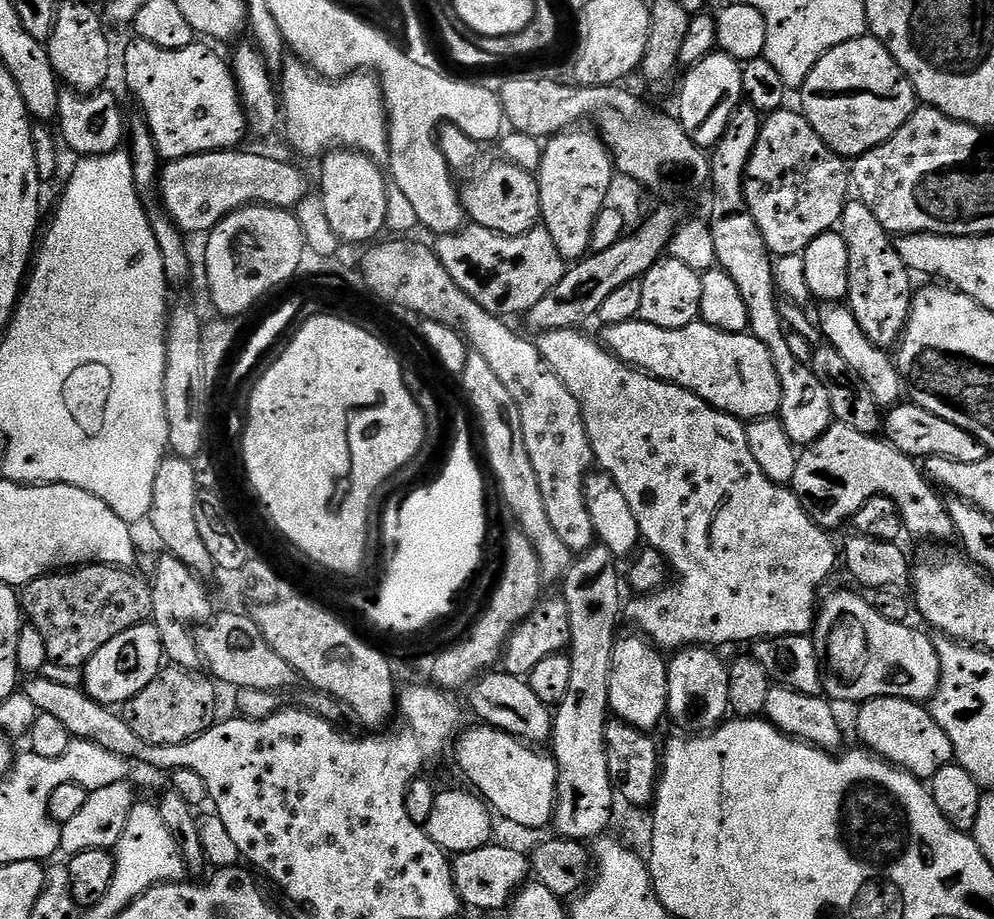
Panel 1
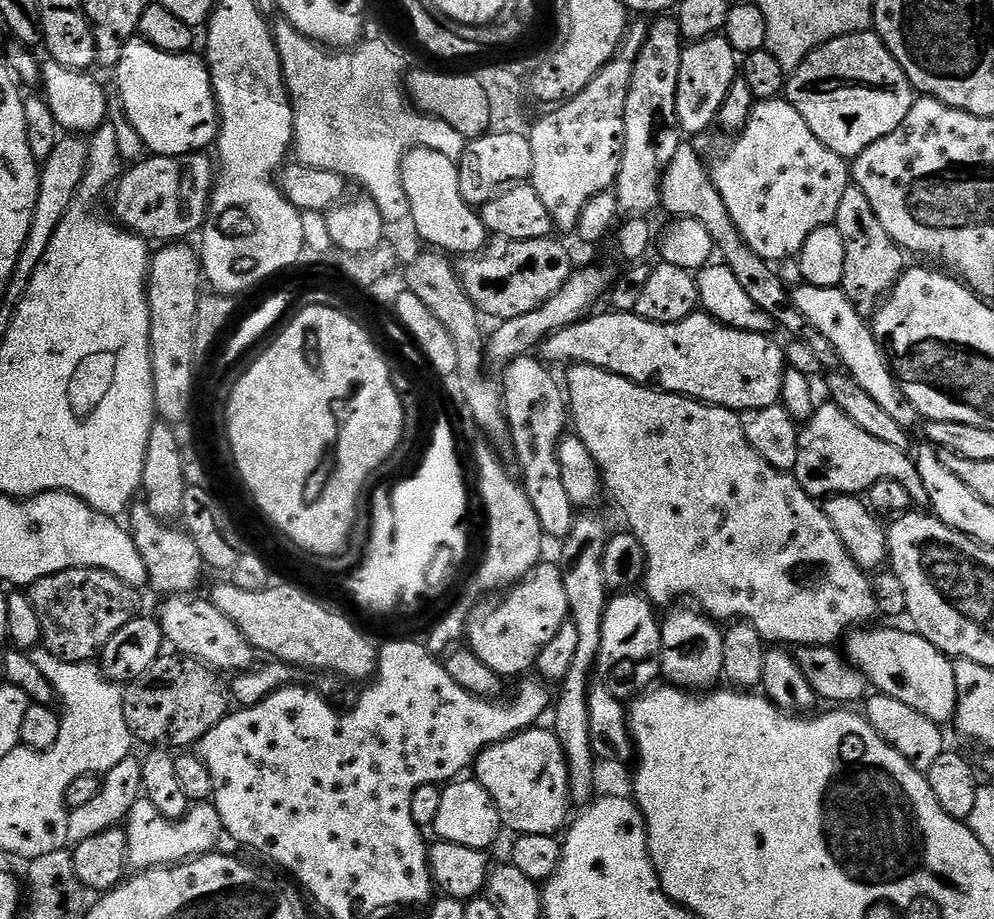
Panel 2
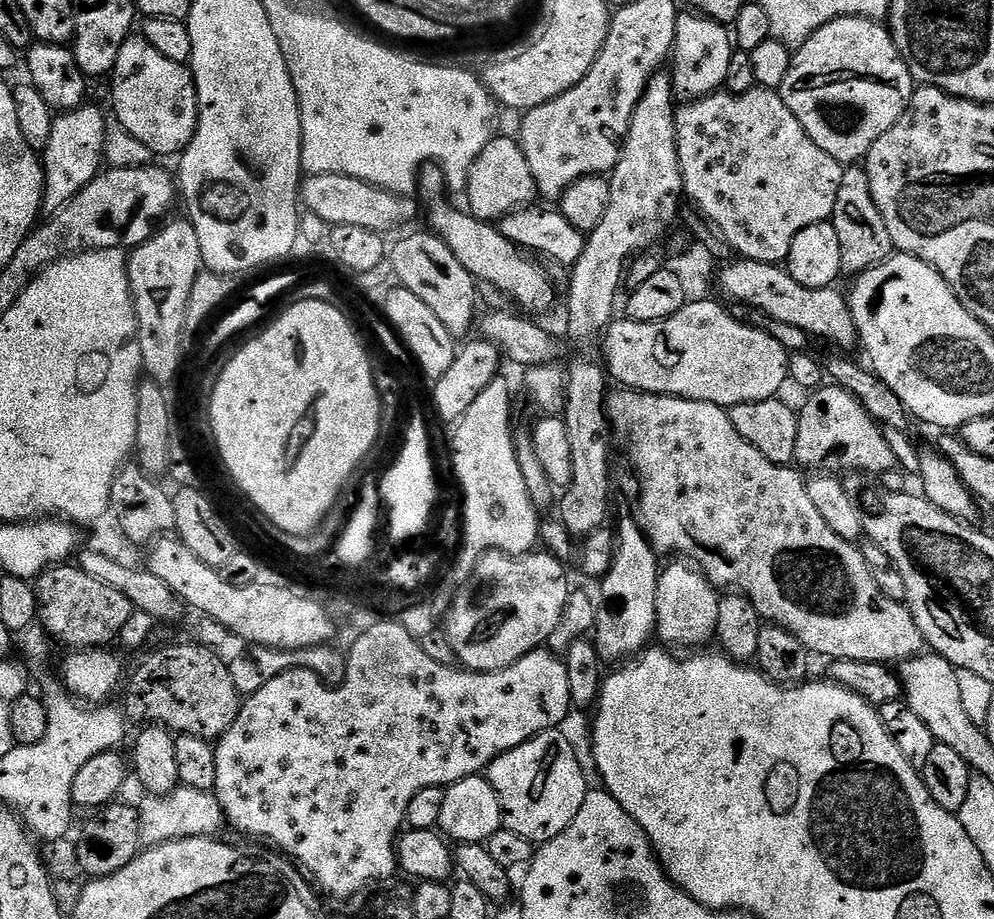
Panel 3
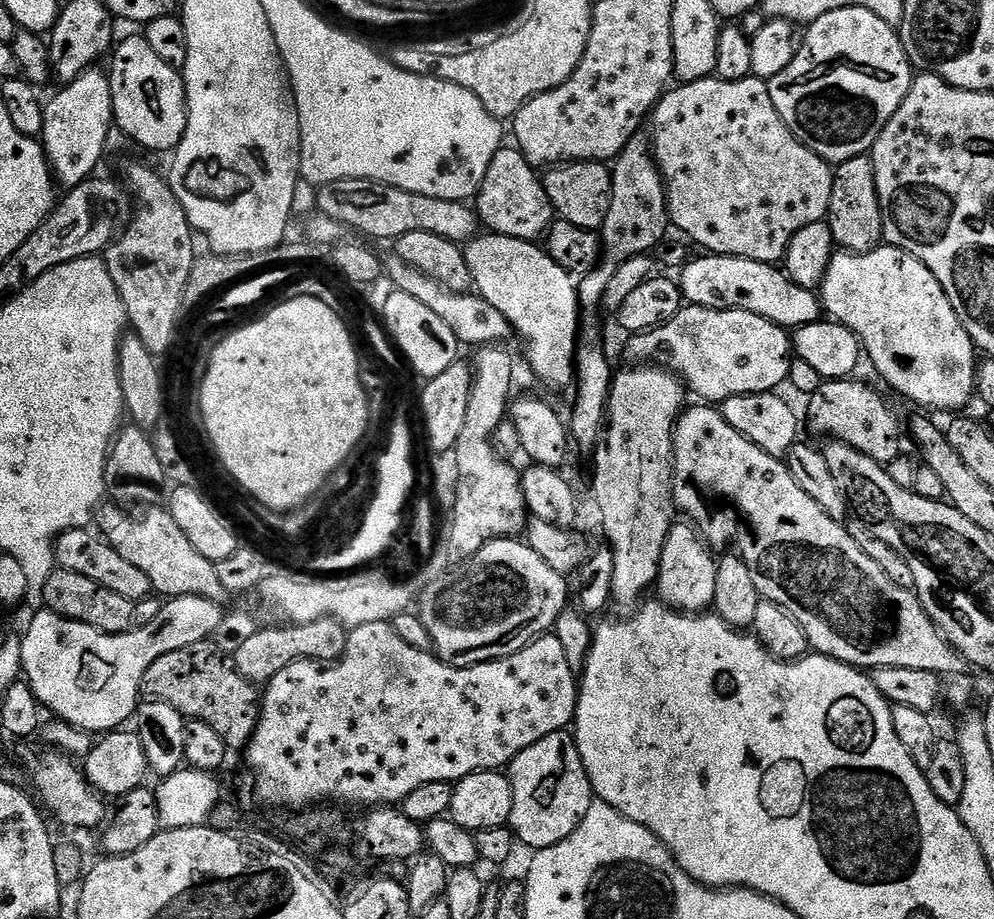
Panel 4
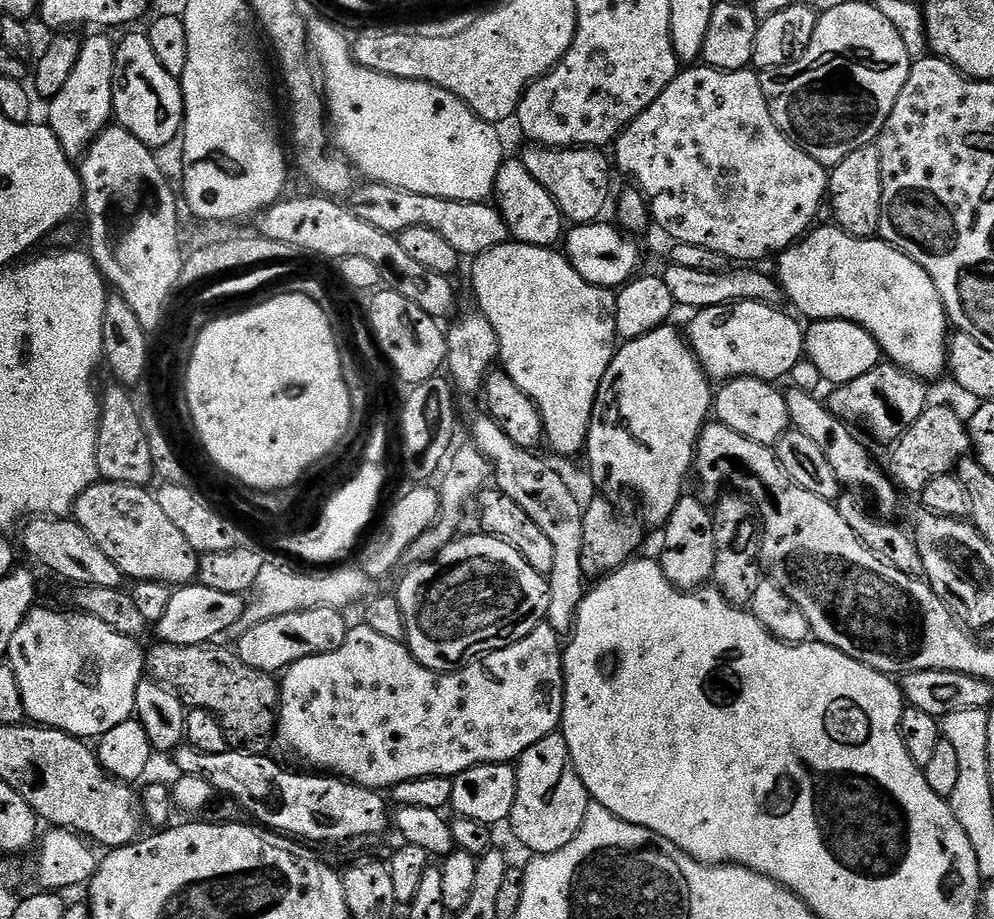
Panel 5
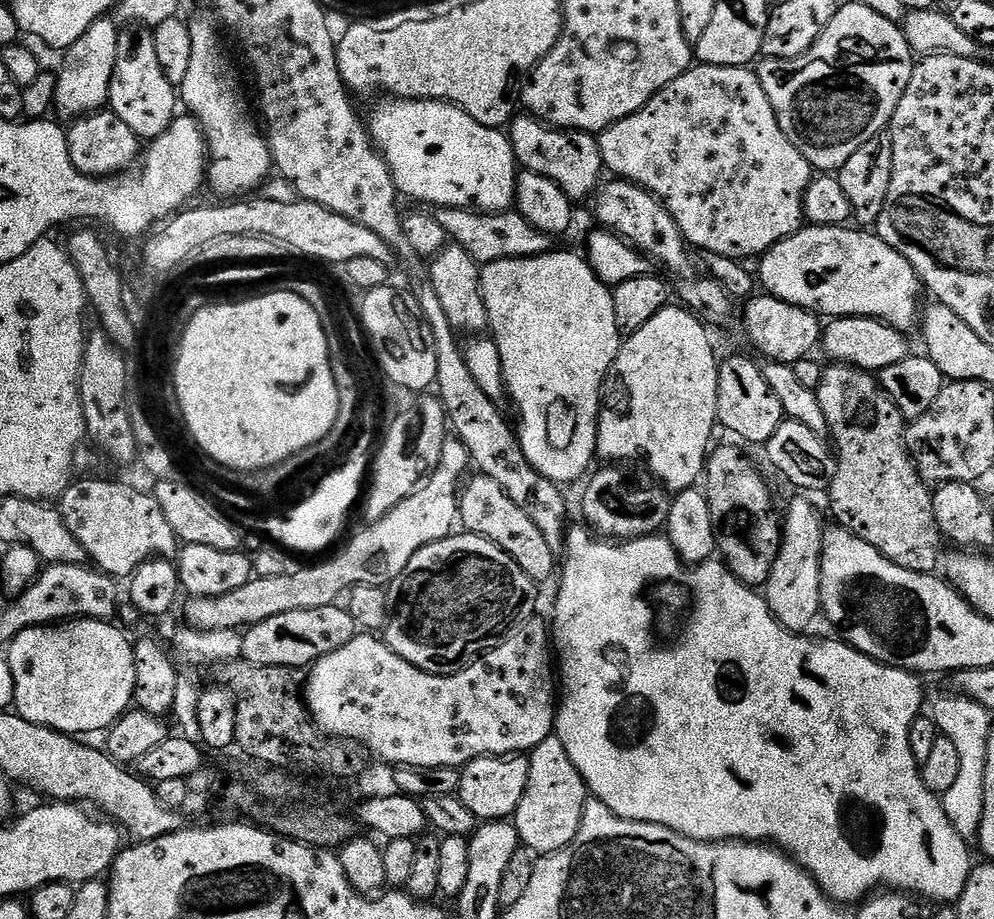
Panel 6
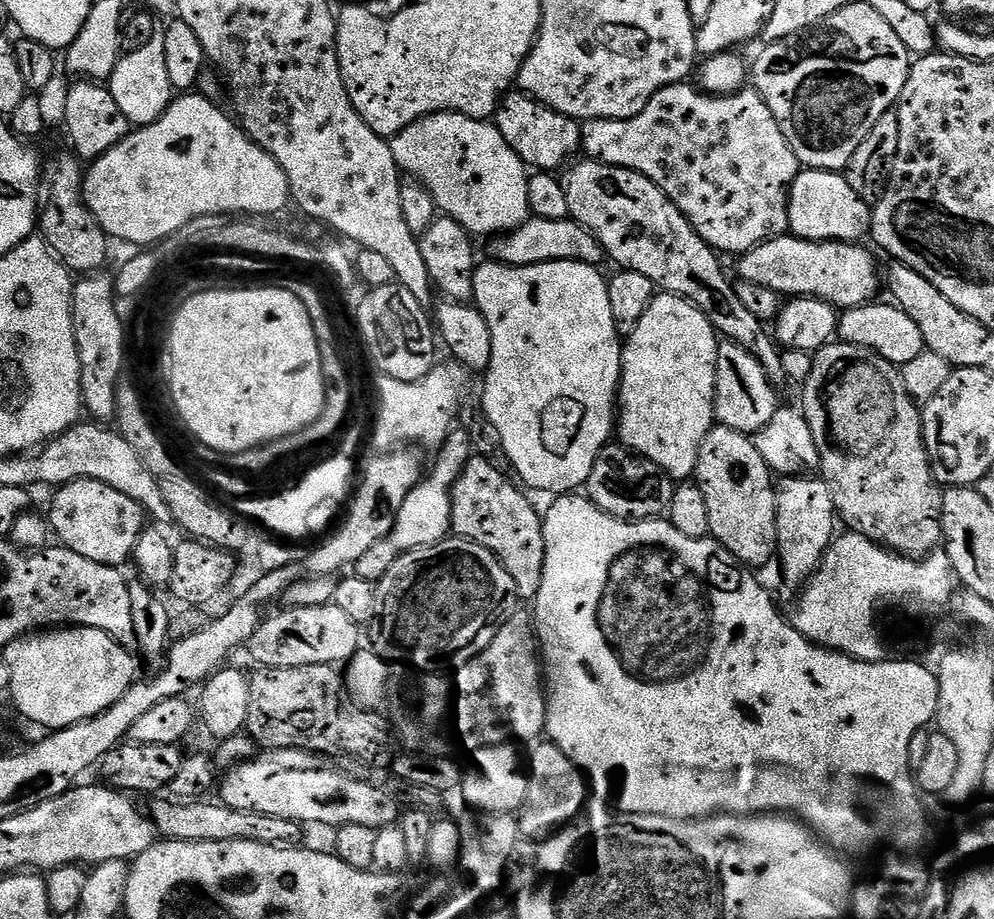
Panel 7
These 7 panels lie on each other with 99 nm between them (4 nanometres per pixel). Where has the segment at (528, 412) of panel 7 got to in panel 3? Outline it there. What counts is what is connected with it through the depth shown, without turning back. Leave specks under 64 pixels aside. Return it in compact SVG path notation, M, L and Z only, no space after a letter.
M425 164L421 168L418 177L418 192L419 195L424 195L426 203L432 204L428 208L428 220L432 223L429 224L431 231L440 236L446 242L446 246L450 246L450 250L454 250L454 258L458 258L458 262L462 262L462 266L470 270L470 274L477 282L496 288L504 298L521 304L525 308L521 309L528 314L536 314L532 312L544 314L553 307L551 304L556 300L556 292L552 289L547 274L535 264L537 263L535 259L529 258L516 245L511 244L501 234L499 227L477 220L467 211L459 212L444 201L446 185L442 170L437 165Z

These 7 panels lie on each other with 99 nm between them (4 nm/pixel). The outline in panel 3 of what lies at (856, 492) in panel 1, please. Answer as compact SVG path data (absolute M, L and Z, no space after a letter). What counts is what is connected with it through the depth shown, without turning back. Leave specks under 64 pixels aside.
M837 386L817 388L809 396L812 397L805 402L804 409L801 407L798 412L800 421L795 463L801 469L809 468L812 474L879 474L897 467L894 450L890 450L881 425L863 408L858 398Z

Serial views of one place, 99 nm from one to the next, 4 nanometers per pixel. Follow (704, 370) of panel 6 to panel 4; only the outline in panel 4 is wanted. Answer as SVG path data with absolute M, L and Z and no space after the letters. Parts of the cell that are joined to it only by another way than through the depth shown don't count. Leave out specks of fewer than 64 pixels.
M628 366L625 367L625 372L617 371L612 378L612 389L608 391L608 411L606 413L606 423L602 429L602 435L600 441L596 443L596 451L591 453L590 460L592 460L592 496L596 499L596 508L600 511L600 520L604 523L604 536L606 539L607 547L611 548L612 553L614 554L614 578L612 579L612 600L615 603L620 604L630 604L632 603L638 596L642 595L647 588L651 589L653 585L656 583L656 575L660 572L660 559L662 558L662 546L666 546L666 538L668 537L668 530L670 527L670 519L668 520L668 508L670 512L669 506L669 498L670 498L670 459L672 452L672 430L676 427L677 420L680 419L680 413L682 409L685 407L686 401L684 401L684 396L686 397L686 389L677 377L673 376L671 372L663 369L657 368L655 366Z

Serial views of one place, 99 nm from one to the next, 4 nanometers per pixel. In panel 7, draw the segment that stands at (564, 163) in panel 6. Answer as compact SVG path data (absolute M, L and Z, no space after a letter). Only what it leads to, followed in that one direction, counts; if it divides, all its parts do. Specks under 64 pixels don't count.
M519 90L509 91L503 96L496 107L494 123L502 138L506 138L510 150L514 150L520 161L532 170L555 173L556 168L563 169L573 159L571 156L581 151L581 121L558 114L558 110L539 104L533 96Z

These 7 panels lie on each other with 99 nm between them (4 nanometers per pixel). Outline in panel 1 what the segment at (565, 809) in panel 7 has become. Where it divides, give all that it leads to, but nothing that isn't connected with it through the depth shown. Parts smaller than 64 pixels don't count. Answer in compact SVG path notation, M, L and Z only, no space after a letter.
M465 727L454 741L456 764L468 776L473 789L486 801L497 817L523 826L547 829L556 814L556 762L547 751L537 751L531 743L497 728Z

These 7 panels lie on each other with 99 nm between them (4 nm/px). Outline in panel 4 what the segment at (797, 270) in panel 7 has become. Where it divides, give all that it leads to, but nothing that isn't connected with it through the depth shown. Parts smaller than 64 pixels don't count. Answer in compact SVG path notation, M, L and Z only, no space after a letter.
M881 246L873 252L837 251L819 284L818 297L825 313L835 323L845 324L859 338L867 363L869 360L876 367L877 374L894 391L921 404L924 407L921 409L952 412L974 396L978 371L976 344L966 334L958 314L954 314L954 306L950 306L950 298L946 298L938 278L918 258L891 246Z

